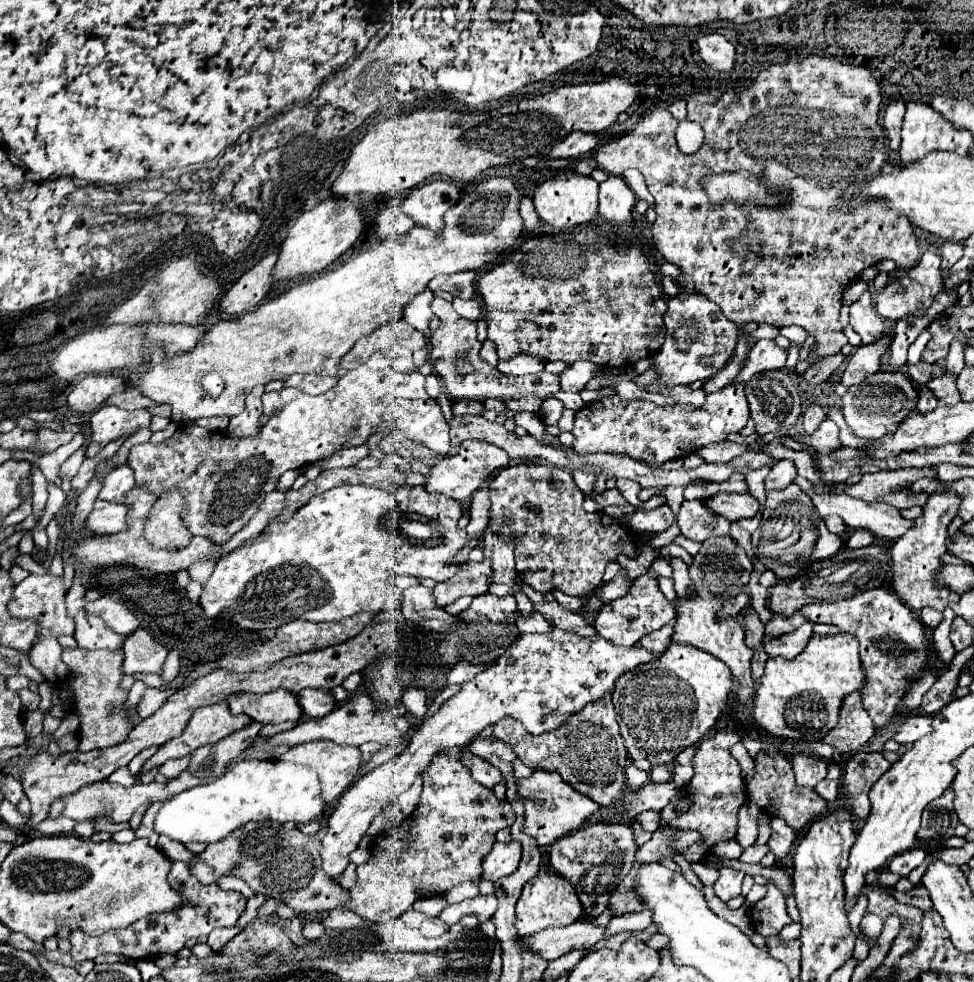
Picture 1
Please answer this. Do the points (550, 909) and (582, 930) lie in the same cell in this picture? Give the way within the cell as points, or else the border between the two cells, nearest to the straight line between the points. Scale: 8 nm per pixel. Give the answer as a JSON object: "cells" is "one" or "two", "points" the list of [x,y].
{"cells":"two","points":[[521,939],[523,937],[535,936],[535,933],[543,932],[545,929],[563,928],[567,925],[572,925],[575,921],[578,921],[583,918]]}

